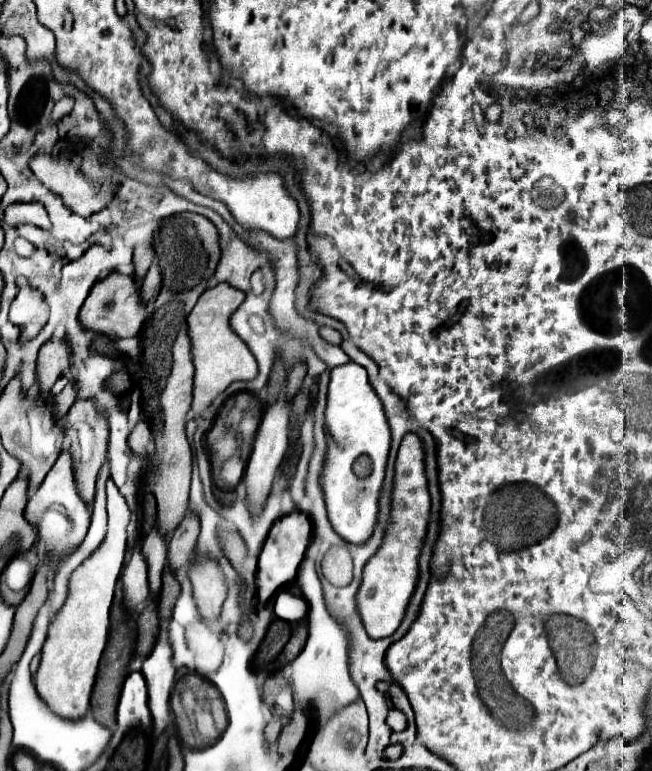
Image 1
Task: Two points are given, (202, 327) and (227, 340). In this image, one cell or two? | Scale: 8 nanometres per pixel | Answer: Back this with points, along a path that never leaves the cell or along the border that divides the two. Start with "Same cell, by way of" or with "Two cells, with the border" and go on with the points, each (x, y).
Same cell, by way of (214, 340)

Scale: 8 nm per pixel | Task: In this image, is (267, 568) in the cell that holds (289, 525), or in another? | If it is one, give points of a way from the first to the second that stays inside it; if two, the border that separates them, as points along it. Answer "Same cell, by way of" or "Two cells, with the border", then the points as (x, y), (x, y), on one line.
Same cell, by way of (280, 562)

